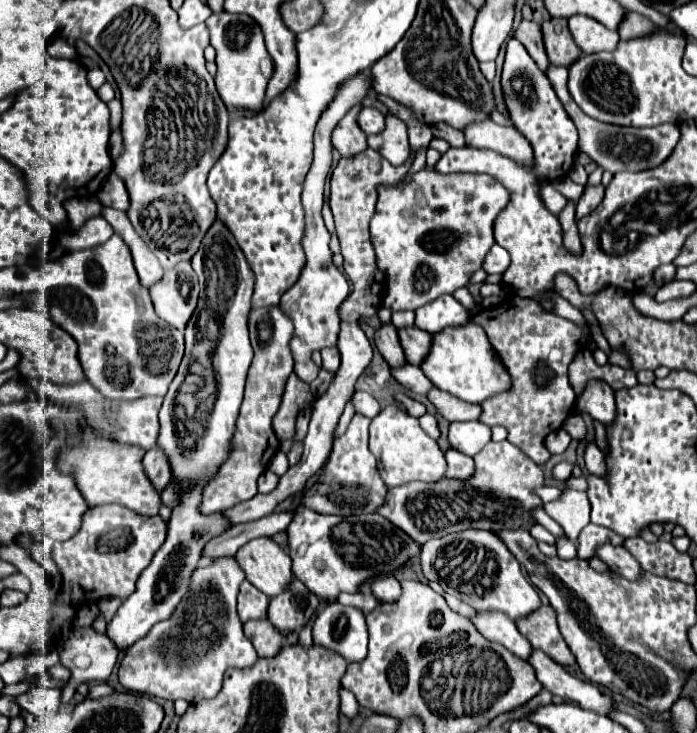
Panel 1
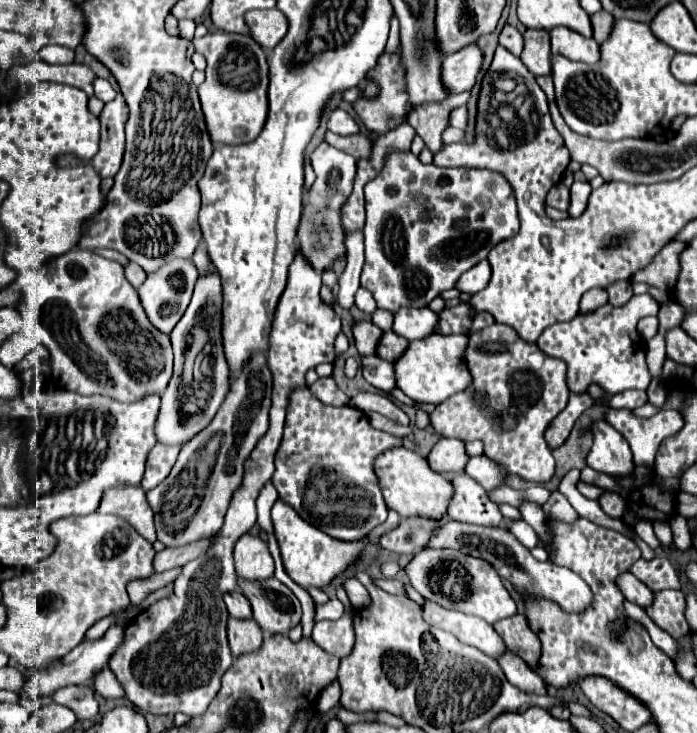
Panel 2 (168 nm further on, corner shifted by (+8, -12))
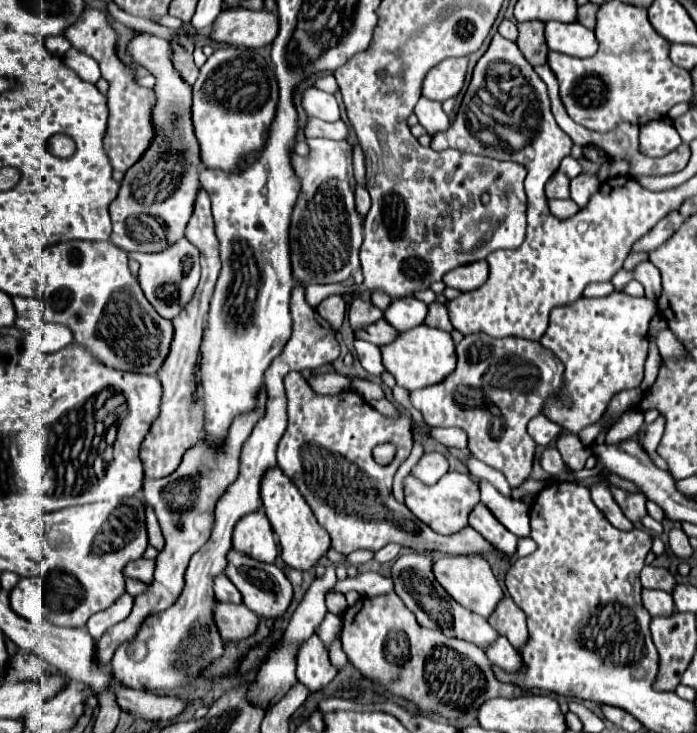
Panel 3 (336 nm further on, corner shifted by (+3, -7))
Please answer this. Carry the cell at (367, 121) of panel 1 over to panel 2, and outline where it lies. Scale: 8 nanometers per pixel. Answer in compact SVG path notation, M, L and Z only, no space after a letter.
M334 108L330 110L328 114L328 130L334 132L334 134L342 134L342 136L348 136L348 134L356 134L360 128L358 124L352 120L352 116L348 116L344 110L340 108Z

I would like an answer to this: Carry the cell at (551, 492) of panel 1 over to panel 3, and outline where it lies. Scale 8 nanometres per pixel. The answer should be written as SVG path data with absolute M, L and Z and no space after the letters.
M457 471L455 475L443 475L435 485L425 485L419 479L413 479L413 475L407 475L403 481L403 491L405 491L405 505L409 507L409 511L441 535L451 535L461 531L461 527L467 525L469 511L481 499L479 481Z

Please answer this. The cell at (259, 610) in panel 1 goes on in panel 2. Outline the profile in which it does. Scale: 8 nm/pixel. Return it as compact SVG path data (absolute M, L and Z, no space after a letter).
M228 592L224 596L224 602L226 602L226 608L228 608L230 616L234 616L234 618L252 618L252 610L250 610L248 600L242 592Z

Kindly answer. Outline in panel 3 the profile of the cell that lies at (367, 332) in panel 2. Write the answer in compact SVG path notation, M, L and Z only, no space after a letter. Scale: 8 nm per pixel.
M351 299L351 305L349 305L349 323L351 323L351 329L365 329L369 325L373 325L375 321L383 319L383 311L379 311L373 303L367 303L363 299Z

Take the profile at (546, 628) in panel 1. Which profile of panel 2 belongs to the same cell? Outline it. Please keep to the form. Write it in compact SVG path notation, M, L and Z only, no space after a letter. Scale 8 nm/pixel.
M514 614L510 618L496 622L494 630L500 634L510 652L520 656L528 666L536 668L536 660L540 658L540 640L528 628L524 614Z

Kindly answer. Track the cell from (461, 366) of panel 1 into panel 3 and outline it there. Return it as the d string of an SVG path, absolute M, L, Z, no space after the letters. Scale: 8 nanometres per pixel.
M419 325L407 333L401 333L393 343L381 347L381 355L385 369L397 379L397 385L405 387L407 391L437 385L443 379L447 379L457 367L457 357L455 357L457 353L451 335L427 325Z

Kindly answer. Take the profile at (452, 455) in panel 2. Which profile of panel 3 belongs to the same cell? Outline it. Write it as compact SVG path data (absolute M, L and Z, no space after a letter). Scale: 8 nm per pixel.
M431 451L431 453L425 453L419 463L411 469L415 477L419 477L423 483L437 483L449 469L449 463L445 459L443 453L437 453L437 451Z

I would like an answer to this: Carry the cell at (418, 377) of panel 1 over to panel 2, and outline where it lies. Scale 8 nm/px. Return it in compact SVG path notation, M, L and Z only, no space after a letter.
M362 356L362 374L370 386L374 386L386 394L392 388L396 388L392 364L386 360L380 360L378 356Z

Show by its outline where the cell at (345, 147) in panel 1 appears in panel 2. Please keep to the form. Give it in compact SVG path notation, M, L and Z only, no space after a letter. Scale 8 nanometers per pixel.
M322 142L310 154L310 162L316 172L316 180L312 188L306 192L306 202L304 202L304 210L298 226L298 252L308 260L308 264L316 272L324 272L324 270L330 270L338 258L346 256L340 210L348 200L348 196L352 194L352 184L356 176L356 158L348 156L342 150L330 148L328 144Z

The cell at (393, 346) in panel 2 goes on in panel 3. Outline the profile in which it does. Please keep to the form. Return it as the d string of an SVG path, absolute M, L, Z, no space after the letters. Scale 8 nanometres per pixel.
M381 319L381 321L369 325L369 327L363 329L363 331L355 331L355 337L357 337L357 339L369 341L369 343L379 345L379 347L389 345L391 339L395 339L397 335L399 335L399 333L397 333L389 323L385 323L385 319Z

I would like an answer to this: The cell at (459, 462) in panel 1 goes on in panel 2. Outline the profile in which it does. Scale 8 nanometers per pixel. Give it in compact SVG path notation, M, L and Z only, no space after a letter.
M460 474L452 480L452 484L456 486L456 492L448 506L448 516L452 520L490 528L502 526L504 516L500 514L498 506L488 500L486 490L480 488L480 484L474 478Z

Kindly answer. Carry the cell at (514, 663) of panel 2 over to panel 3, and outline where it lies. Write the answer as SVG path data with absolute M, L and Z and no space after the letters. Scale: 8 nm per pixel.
M499 637L491 647L485 649L485 653L489 661L503 671L521 671L521 667L525 667L525 663L521 663L521 657L517 655L517 649L513 649L513 645L505 637Z

